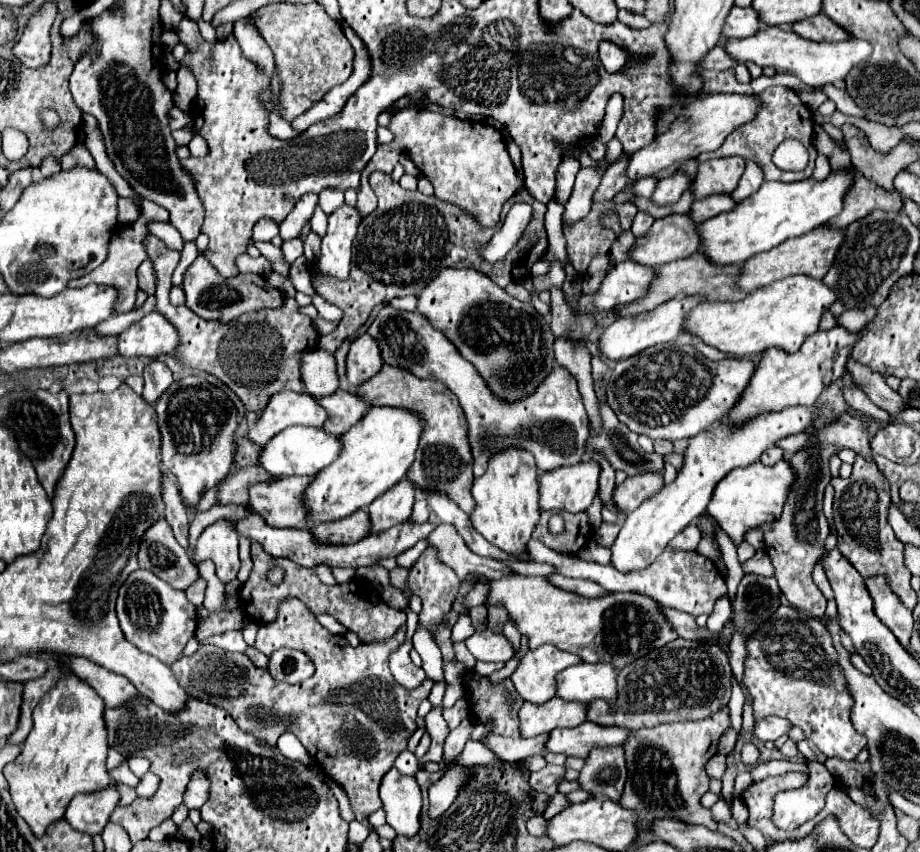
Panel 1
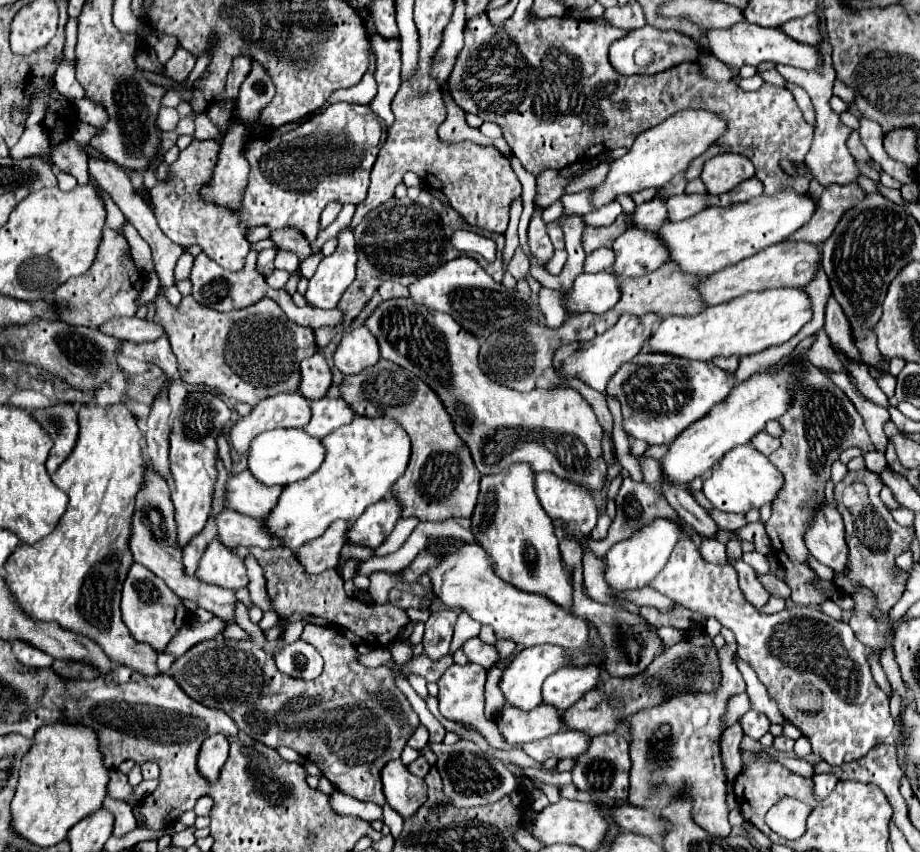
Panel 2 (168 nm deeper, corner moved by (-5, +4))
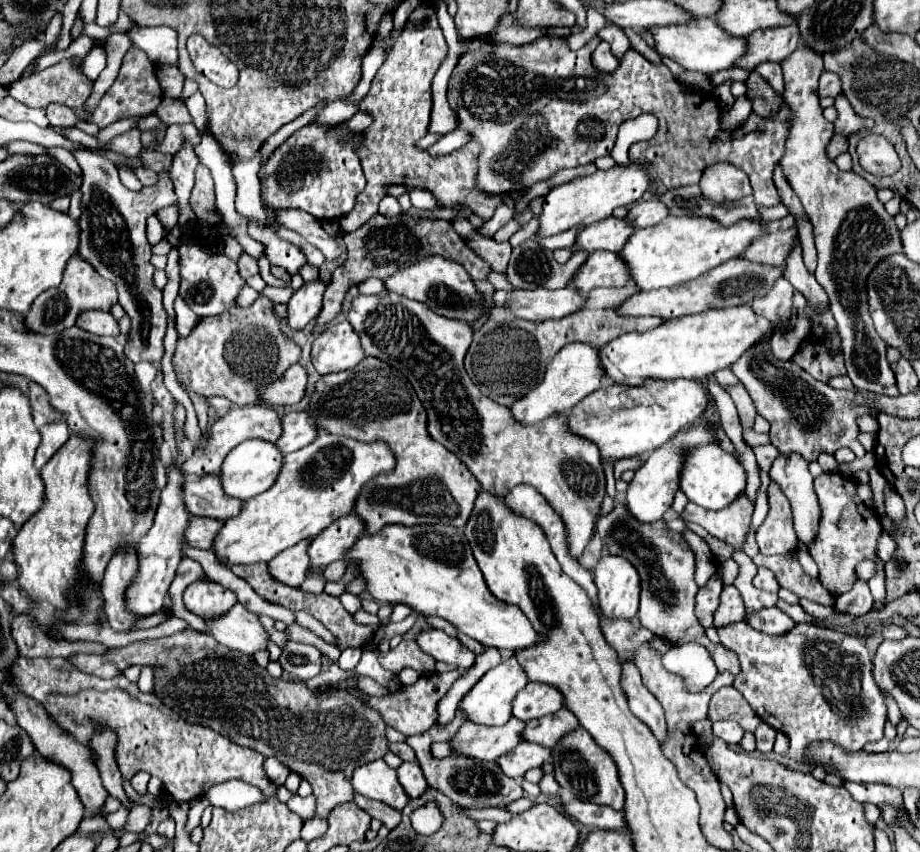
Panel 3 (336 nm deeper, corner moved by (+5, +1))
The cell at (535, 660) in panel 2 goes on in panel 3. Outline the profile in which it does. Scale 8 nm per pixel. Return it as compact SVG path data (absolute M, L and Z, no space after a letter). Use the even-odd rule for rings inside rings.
M511 655L501 665L493 667L491 671L487 671L477 681L477 685L463 697L461 709L465 713L465 721L479 723L479 725L503 725L503 723L507 723L511 719L511 701L527 683L529 681L527 681L525 671L517 663L517 659Z

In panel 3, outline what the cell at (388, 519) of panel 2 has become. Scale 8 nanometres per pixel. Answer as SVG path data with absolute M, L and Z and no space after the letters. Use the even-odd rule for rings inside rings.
M347 515L343 519L337 519L331 523L331 527L323 529L309 545L307 555L311 559L311 567L327 567L329 563L343 559L347 549L353 547L353 543L359 539L359 535L365 535L365 525L357 515Z

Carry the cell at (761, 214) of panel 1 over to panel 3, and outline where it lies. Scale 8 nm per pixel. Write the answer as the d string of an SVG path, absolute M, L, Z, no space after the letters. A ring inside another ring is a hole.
M667 217L655 227L635 231L617 255L627 265L637 289L653 291L661 287L671 287L675 283L691 281L705 271L711 271L719 263L737 257L761 233L763 231L759 219L739 221L731 227L723 227L707 217Z

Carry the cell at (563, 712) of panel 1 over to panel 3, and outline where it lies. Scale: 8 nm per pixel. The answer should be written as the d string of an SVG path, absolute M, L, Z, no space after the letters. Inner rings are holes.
M511 717L501 727L483 727L475 723L463 723L449 739L453 755L467 755L471 759L495 761L521 743L523 721Z

